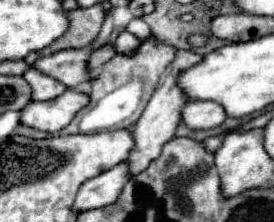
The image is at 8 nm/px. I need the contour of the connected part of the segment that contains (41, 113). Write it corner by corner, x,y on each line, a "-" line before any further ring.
65,91
51,101
31,101
21,109
21,123
39,131
57,133
71,123
75,113
89,103
87,95

